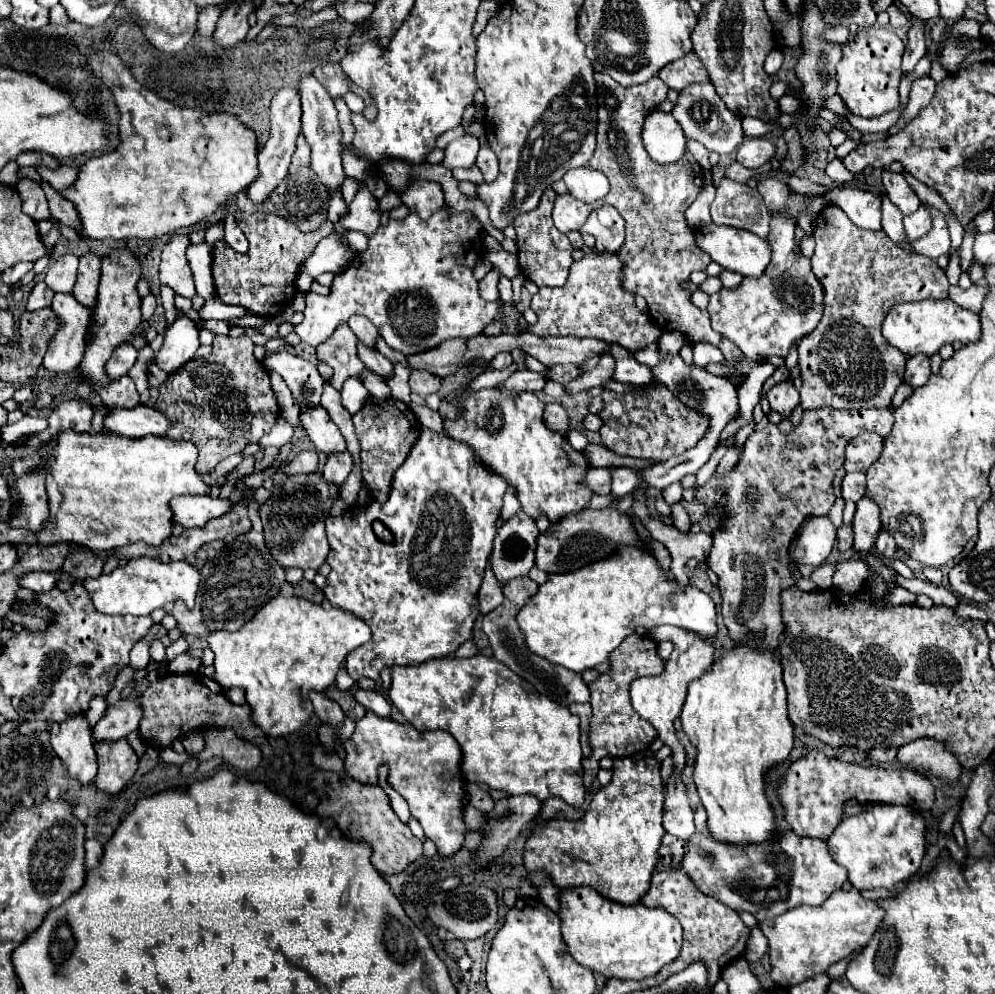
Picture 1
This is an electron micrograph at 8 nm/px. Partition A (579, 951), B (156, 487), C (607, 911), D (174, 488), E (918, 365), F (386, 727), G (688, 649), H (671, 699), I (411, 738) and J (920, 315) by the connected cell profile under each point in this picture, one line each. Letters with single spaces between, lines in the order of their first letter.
A C
B D
E
F I
G H
J

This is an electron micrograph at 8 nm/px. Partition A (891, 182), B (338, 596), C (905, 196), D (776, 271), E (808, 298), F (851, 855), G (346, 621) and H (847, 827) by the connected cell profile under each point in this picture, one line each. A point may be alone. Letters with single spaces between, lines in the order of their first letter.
A C
B
D E
F H
G

